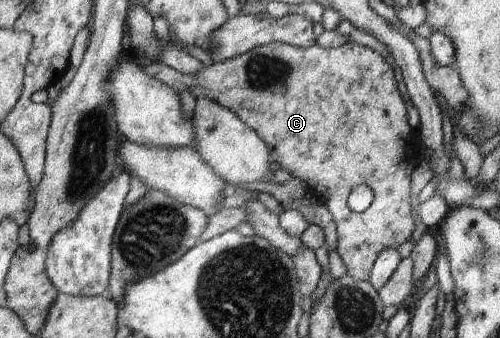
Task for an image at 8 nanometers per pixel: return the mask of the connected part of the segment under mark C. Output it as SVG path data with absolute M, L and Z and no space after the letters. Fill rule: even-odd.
M351 41L341 44L336 48L322 48L315 43L311 47L301 49L283 42L273 42L262 46L257 46L252 50L246 51L234 58L204 66L201 71L196 74L182 74L180 71L169 67L163 62L147 63L141 61L142 71L163 82L166 86L174 89L179 95L187 90L196 101L199 98L207 98L211 101L222 105L231 114L235 114L248 128L251 128L265 143L268 149L269 159L277 165L281 165L280 169L284 169L287 173L291 173L292 177L297 177L301 181L305 181L308 191L313 193L314 198L320 198L320 202L326 205L329 213L332 215L333 221L337 228L337 245L334 249L345 264L346 273L352 275L354 279L367 280L370 276L371 268L379 254L387 248L398 248L405 241L414 239L421 230L415 214L412 211L412 201L410 200L410 179L414 167L421 161L419 147L419 137L417 132L411 129L407 122L407 109L405 103L397 89L397 81L393 74L393 67L379 54L379 52L362 46L357 42ZM361 184L367 185L373 190L373 199L371 205L365 212L354 212L349 209L347 198L349 194L359 187Z

